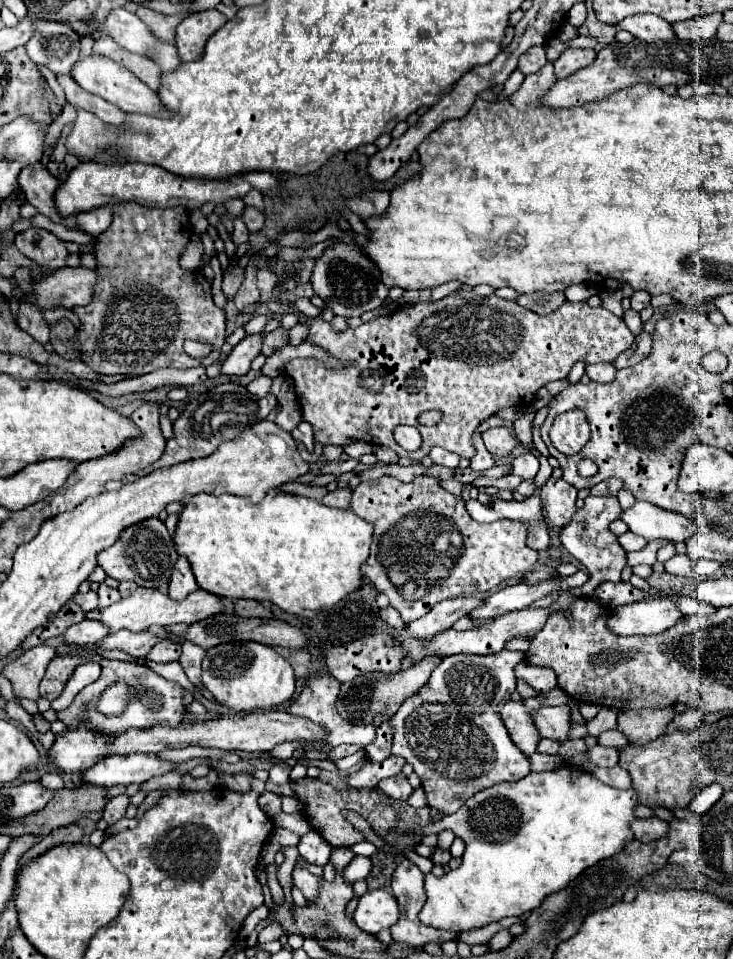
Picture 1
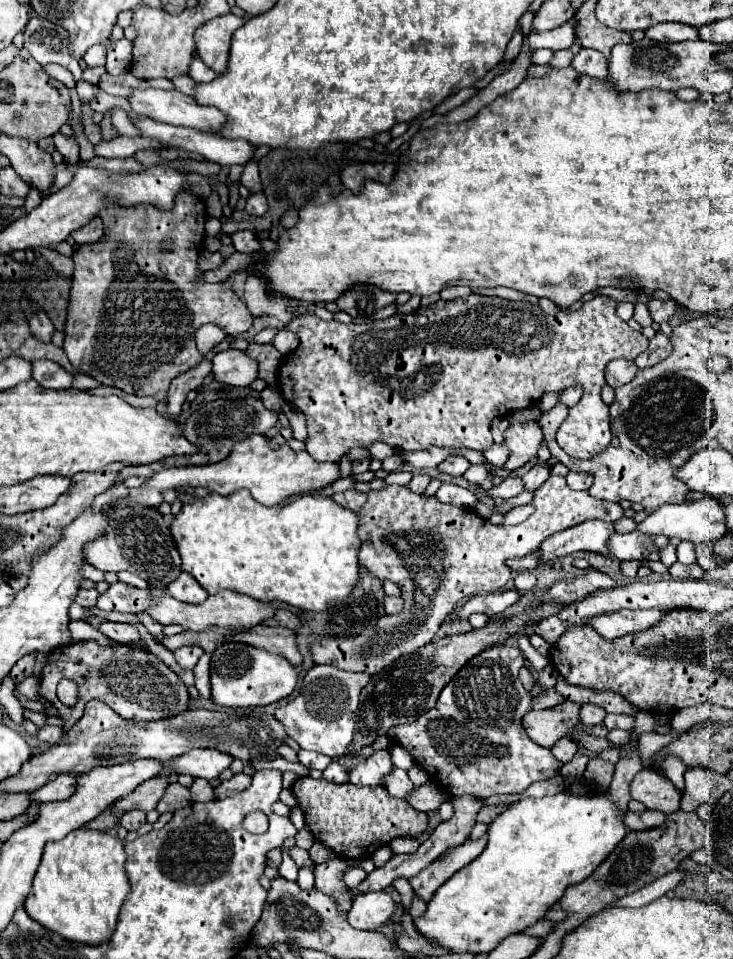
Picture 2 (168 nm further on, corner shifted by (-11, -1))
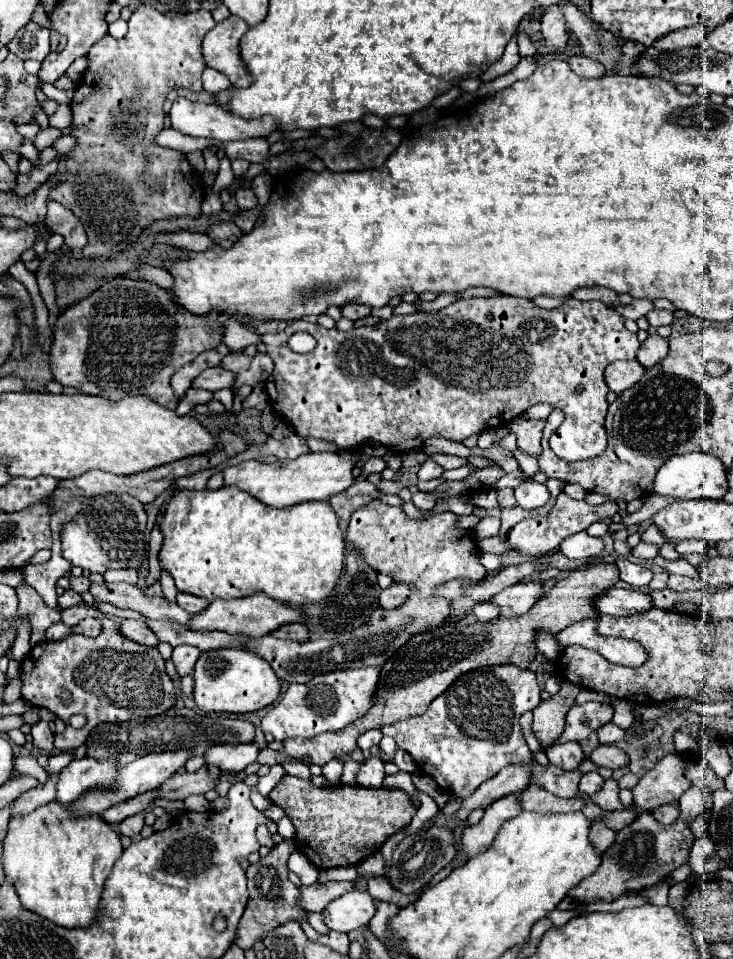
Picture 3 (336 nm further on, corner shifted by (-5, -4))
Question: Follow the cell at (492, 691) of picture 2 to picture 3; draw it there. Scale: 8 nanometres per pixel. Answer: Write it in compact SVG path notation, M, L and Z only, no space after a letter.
M496 665L496 667L484 667L478 671L470 671L456 679L440 697L436 697L430 707L416 717L396 721L382 729L384 735L390 735L396 739L396 745L404 751L408 751L416 763L416 767L422 773L430 773L432 779L438 783L438 787L456 797L470 797L472 791L476 791L484 781L492 779L504 765L530 765L532 769L531 783L538 783L548 793L556 797L574 799L578 797L578 781L582 777L582 771L564 771L560 767L550 765L542 767L540 764L530 763L530 749L526 745L526 739L520 729L520 717L522 713L534 709L540 705L540 687L536 681L536 675L530 669L520 669L514 665Z

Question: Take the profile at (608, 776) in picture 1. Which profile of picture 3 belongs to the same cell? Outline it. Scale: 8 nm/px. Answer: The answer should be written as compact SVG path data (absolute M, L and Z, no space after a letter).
M666 755L632 789L634 803L644 811L652 811L678 801L688 787L690 781L684 777L684 759L680 755Z

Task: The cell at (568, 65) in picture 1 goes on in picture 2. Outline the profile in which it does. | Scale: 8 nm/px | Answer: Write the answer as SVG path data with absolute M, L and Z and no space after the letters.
M582 48L572 58L572 68L576 72L582 72L582 74L596 78L596 80L606 80L606 76L608 76L608 60L604 58L602 52L590 50L590 48Z

